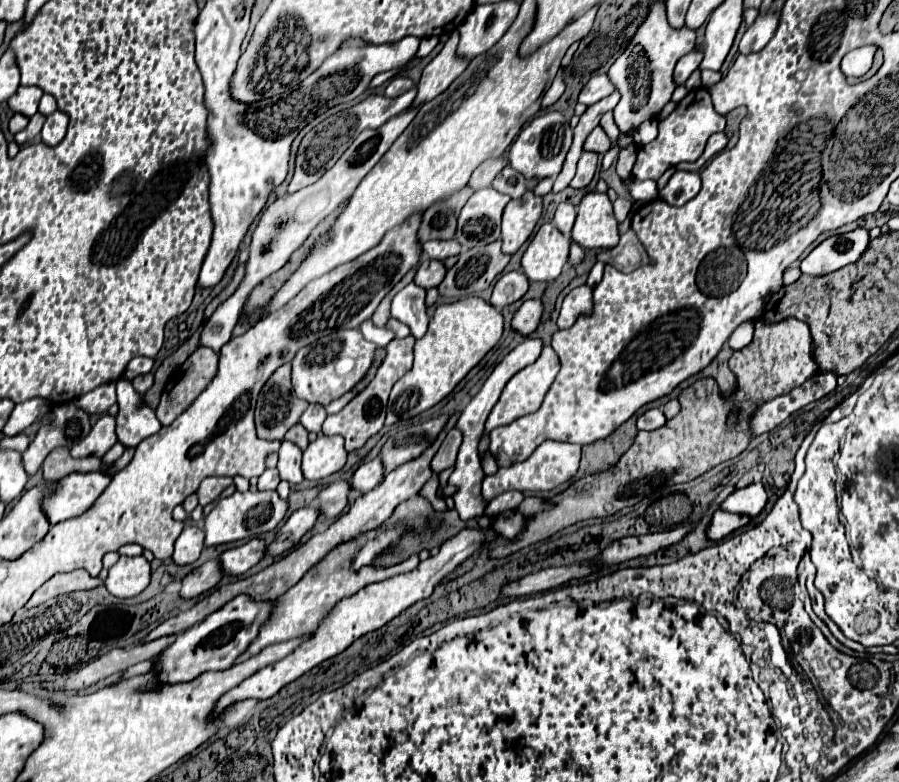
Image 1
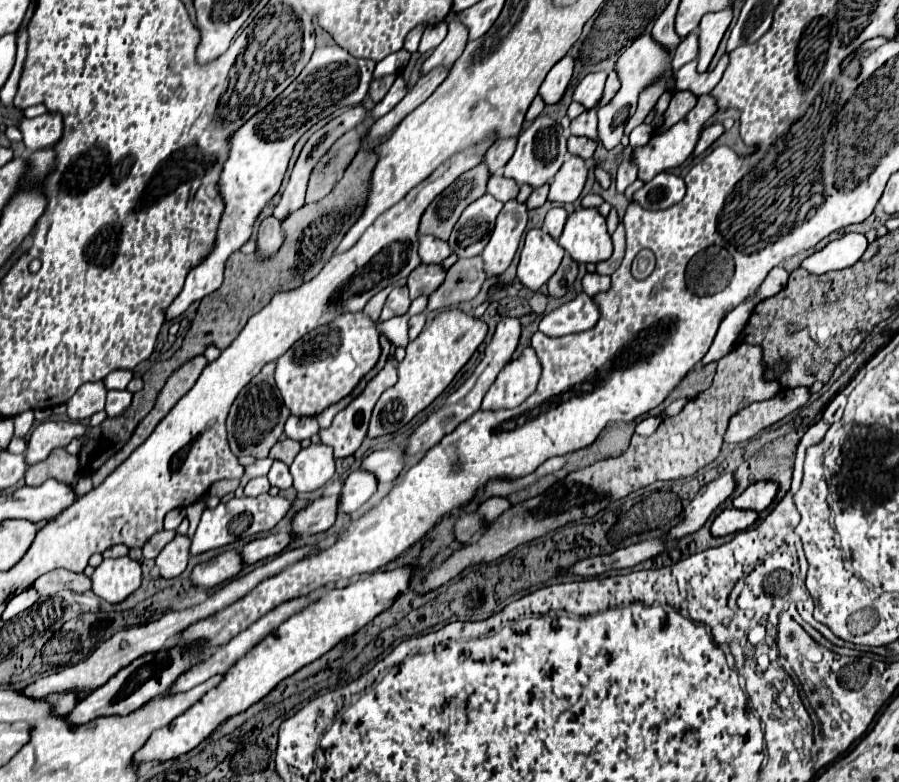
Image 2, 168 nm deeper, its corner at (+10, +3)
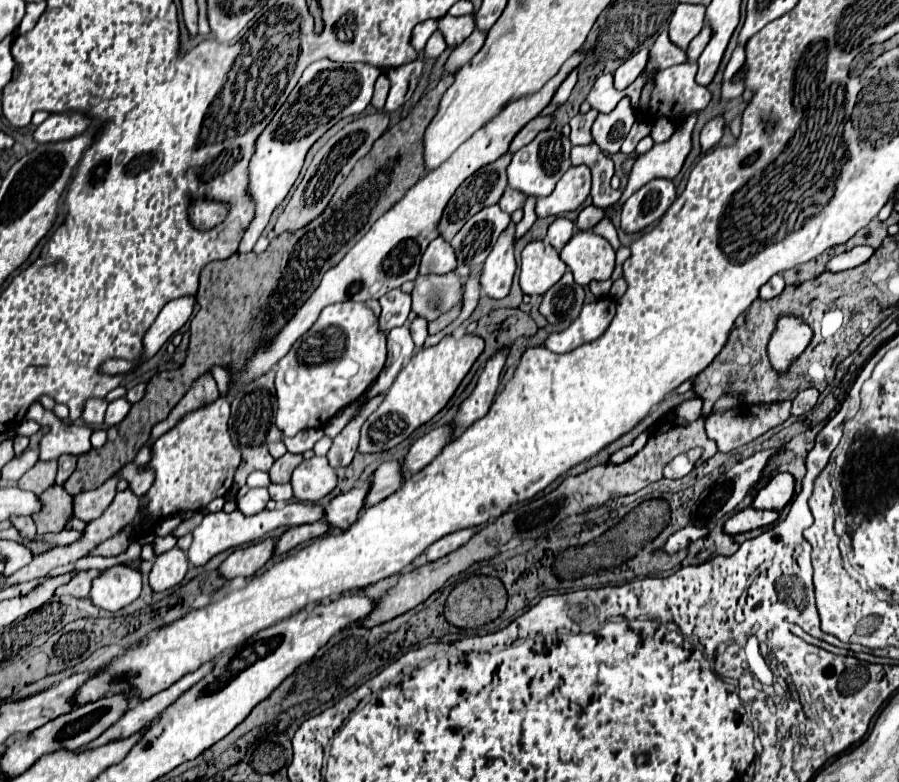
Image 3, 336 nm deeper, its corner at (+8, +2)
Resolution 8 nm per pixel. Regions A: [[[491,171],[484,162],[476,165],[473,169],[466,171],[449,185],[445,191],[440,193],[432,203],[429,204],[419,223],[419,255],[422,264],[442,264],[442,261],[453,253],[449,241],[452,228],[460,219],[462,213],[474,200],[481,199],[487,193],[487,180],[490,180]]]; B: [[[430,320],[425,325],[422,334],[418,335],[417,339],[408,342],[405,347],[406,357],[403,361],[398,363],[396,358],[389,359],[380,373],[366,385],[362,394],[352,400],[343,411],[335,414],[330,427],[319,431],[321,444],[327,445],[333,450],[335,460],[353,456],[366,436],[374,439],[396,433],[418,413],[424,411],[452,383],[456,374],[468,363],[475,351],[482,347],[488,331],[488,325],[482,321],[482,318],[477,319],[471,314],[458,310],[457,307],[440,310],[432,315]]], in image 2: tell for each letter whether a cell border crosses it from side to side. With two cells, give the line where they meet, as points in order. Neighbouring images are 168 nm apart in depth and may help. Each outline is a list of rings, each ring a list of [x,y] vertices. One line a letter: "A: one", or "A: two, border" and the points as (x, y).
A: two, border (419, 236), (432, 234), (446, 241)
B: two, border (399, 363), (396, 368), (394, 384), (377, 399), (372, 407), (366, 432), (367, 435)

